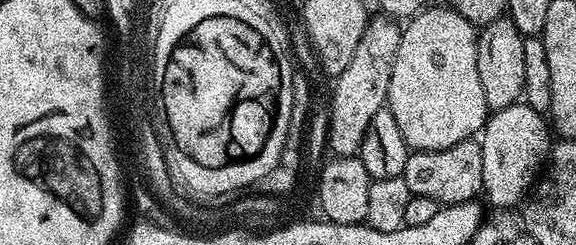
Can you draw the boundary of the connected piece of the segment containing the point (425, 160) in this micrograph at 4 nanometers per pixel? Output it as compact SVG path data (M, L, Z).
M469 139L462 143L454 143L454 147L438 151L418 149L409 152L403 178L413 197L434 199L441 206L475 201L484 191L482 147L479 140Z

